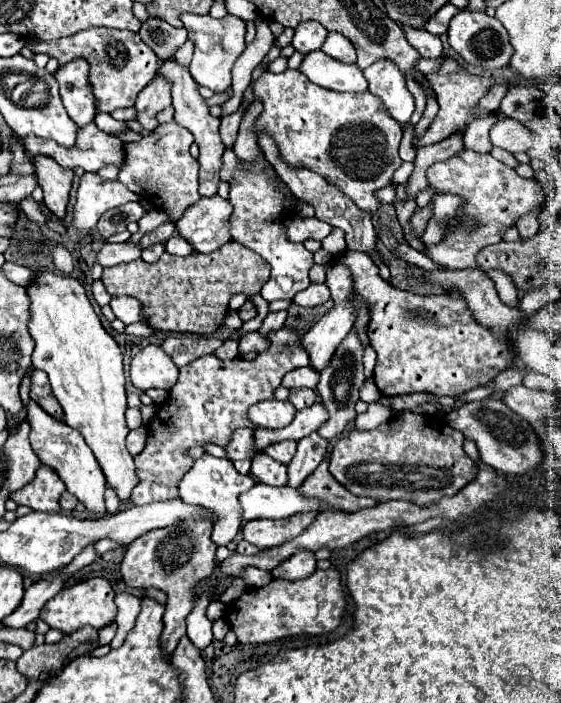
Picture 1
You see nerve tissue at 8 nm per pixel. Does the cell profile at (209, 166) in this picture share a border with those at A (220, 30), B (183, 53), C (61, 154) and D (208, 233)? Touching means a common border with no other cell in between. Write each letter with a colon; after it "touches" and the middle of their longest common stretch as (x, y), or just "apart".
A: touches (192, 76)
B: touches (180, 64)
C: apart
D: touches (208, 196)

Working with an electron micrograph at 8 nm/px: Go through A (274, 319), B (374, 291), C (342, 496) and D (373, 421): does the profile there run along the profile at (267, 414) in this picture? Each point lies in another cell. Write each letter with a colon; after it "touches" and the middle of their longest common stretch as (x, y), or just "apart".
A: apart
B: apart
C: apart
D: apart

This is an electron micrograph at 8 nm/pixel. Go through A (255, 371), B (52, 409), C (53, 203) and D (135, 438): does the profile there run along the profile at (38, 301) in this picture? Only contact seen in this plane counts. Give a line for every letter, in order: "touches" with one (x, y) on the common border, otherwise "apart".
A: touches (136, 475)
B: touches (51, 391)
C: apart
D: touches (125, 444)

